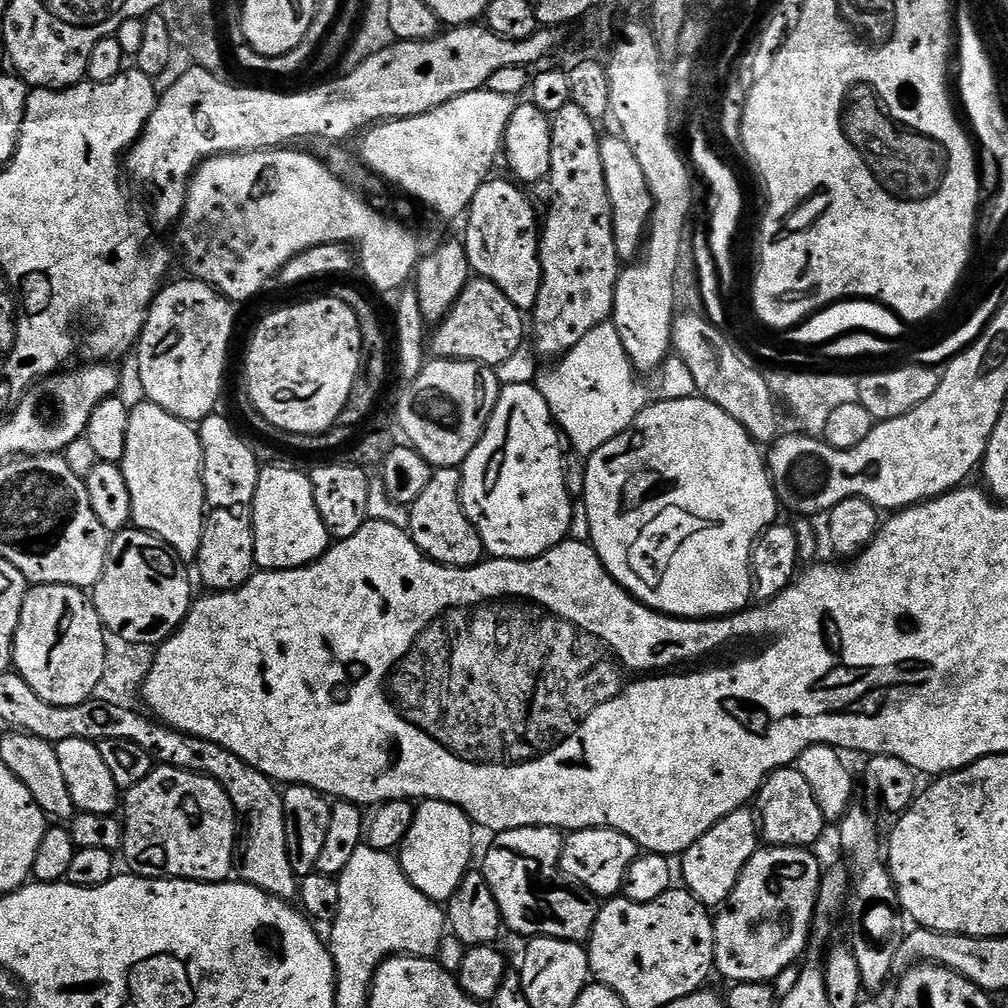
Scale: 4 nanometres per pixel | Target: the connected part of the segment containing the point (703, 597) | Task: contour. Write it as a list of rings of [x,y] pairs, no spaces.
[[[697,394],[690,398],[677,400],[657,399],[649,402],[638,414],[638,418],[618,438],[610,438],[606,446],[602,446],[593,456],[587,457],[588,469],[584,472],[584,512],[588,515],[588,532],[592,549],[604,563],[604,569],[613,576],[618,583],[633,596],[634,599],[662,612],[665,616],[675,616],[685,620],[699,620],[701,618],[719,618],[732,616],[735,612],[742,612],[749,607],[753,599],[752,590],[752,548],[756,545],[760,535],[773,524],[777,523],[776,488],[772,484],[772,477],[768,474],[765,453],[761,445],[752,439],[751,434],[741,424],[734,422],[722,406],[714,406],[714,402],[705,400]]]

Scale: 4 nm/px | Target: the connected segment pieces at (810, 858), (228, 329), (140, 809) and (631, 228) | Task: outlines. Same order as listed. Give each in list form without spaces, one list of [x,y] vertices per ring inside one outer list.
[[[775,846],[761,847],[750,858],[750,862],[742,870],[742,874],[738,878],[738,886],[734,886],[732,891],[732,899],[730,906],[723,909],[721,916],[715,917],[714,923],[716,925],[716,963],[714,965],[717,973],[728,979],[732,984],[741,984],[742,982],[762,982],[763,984],[775,982],[776,979],[784,970],[793,967],[797,963],[796,959],[803,954],[808,948],[808,936],[813,935],[814,932],[814,917],[816,916],[816,899],[820,893],[820,877],[822,875],[822,867],[816,861],[815,851],[807,848],[777,848]]]
[[[184,279],[173,284],[165,283],[156,293],[144,320],[135,356],[140,367],[140,388],[148,395],[145,396],[147,403],[157,404],[180,420],[199,422],[217,411],[216,403],[220,400],[220,387],[224,384],[224,367],[228,364],[228,343],[232,340],[236,312],[232,309],[235,308],[233,301],[220,295],[215,288],[200,280]]]
[[[153,767],[149,776],[123,793],[122,823],[122,857],[128,863],[129,873],[146,876],[149,880],[198,880],[201,884],[219,884],[233,875],[238,821],[226,790],[222,790],[214,778],[177,768]]]
[[[605,135],[600,142],[600,157],[602,158],[602,174],[606,174],[606,194],[610,198],[612,207],[616,249],[621,261],[632,262],[641,255],[652,220],[653,201],[650,186],[647,185],[645,171],[638,162],[635,150],[622,135]]]

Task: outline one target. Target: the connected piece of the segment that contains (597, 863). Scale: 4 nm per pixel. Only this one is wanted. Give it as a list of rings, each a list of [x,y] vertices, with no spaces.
[[[583,828],[564,836],[564,845],[560,851],[560,871],[569,881],[577,880],[572,882],[597,898],[616,898],[621,895],[624,887],[626,870],[630,870],[637,855],[635,842],[626,834],[609,828]]]

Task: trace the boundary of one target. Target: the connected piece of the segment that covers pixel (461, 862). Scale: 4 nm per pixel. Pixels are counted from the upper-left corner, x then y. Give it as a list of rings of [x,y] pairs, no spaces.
[[[421,800],[415,805],[414,822],[401,842],[398,859],[406,878],[426,898],[447,902],[458,890],[462,878],[473,867],[472,831],[474,825],[458,806],[441,800]]]

